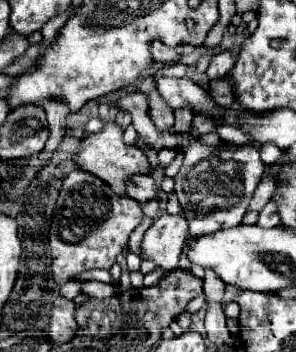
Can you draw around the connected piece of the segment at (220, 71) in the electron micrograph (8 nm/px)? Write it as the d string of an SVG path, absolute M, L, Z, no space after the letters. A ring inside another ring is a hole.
M220 52L220 54L216 54L216 56L212 58L212 62L210 62L208 70L206 70L206 76L208 76L210 80L224 78L224 76L232 70L234 62L236 62L236 60L232 58L232 54L228 54L228 52Z

